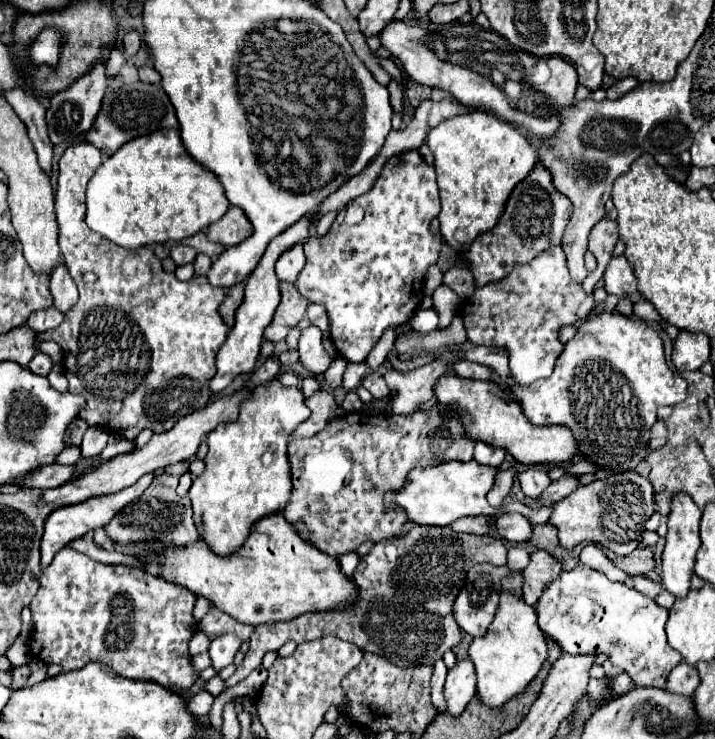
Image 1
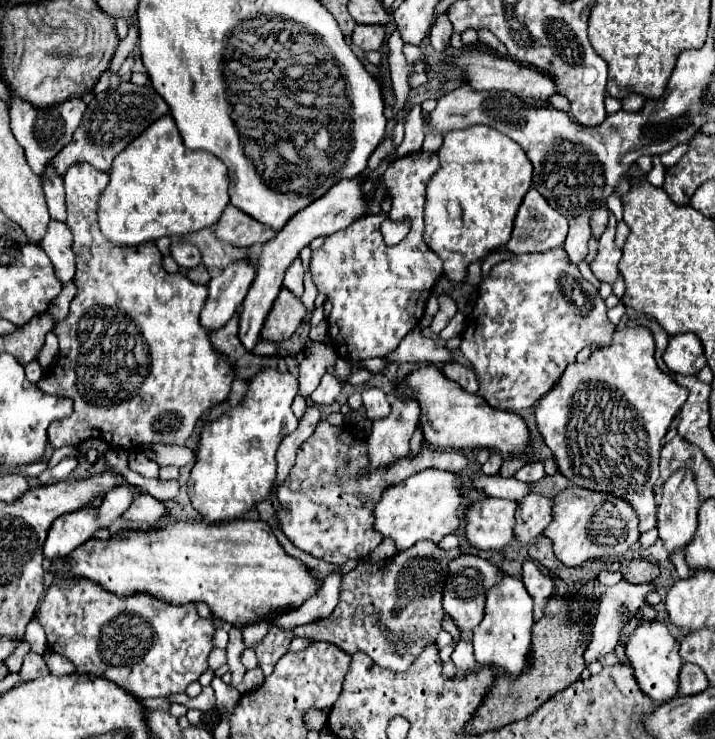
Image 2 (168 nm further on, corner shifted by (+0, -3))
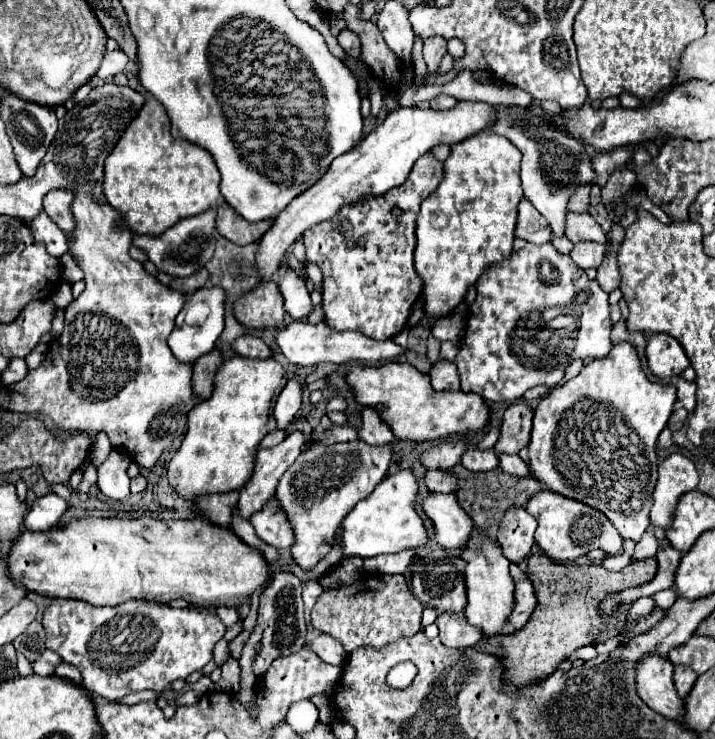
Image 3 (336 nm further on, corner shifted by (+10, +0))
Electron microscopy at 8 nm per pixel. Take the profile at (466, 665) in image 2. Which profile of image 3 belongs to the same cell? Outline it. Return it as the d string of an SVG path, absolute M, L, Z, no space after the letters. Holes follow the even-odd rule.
M443 613L437 619L437 627L441 643L451 649L467 649L481 639L481 631L473 629L473 625L469 625L463 615Z

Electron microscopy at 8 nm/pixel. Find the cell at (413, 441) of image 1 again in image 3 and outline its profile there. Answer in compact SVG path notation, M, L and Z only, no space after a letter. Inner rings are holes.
M275 497L267 501L261 511L251 515L249 521L255 527L257 537L263 539L267 545L275 549L289 549L293 545L293 527L289 525L289 517L281 513L275 501Z

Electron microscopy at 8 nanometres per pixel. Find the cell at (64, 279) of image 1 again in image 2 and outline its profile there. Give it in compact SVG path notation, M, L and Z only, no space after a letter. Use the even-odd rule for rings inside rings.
M57 220L49 222L47 234L39 242L43 252L51 258L55 266L55 274L63 284L71 282L75 276L75 256L73 256L71 244L73 244L73 236L69 228Z

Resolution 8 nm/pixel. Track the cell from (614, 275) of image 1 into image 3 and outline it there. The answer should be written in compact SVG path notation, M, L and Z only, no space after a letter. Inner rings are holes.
M577 243L571 251L571 259L581 269L599 269L603 261L605 245L603 243Z

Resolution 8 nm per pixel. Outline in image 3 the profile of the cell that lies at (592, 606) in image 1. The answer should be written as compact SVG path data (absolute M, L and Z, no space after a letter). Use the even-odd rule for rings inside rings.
M645 653L635 665L635 683L639 697L657 713L667 719L681 721L683 699L677 697L673 685L673 663L669 657L657 657L657 653Z

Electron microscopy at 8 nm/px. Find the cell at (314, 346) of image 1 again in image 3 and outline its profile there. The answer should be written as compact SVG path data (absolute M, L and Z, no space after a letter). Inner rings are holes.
M293 375L289 379L289 383L285 385L285 389L281 391L281 395L277 399L277 405L275 405L275 411L273 411L279 429L287 429L289 421L299 411L299 407L301 407L301 393L303 393L303 377Z

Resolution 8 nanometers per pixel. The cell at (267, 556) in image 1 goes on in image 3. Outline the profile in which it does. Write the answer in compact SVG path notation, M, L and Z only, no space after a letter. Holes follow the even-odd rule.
M87 517L87 519L75 519L69 525L61 527L61 529L53 529L47 533L31 533L31 531L23 531L21 537L17 539L17 543L11 549L13 553L9 555L9 569L13 573L13 579L21 581L29 591L37 591L39 595L45 597L63 597L63 599L81 599L87 601L91 605L121 605L123 601L129 599L151 599L151 601L159 601L159 603L169 603L173 599L185 599L187 603L191 603L193 607L199 609L209 609L215 611L217 607L231 607L237 609L239 605L243 605L255 591L263 589L269 583L269 565L263 557L263 553L259 549L251 549L247 543L243 543L231 529L215 525L211 521L205 519L187 519L187 521L159 521L153 517L141 517L141 519L97 519L97 517Z

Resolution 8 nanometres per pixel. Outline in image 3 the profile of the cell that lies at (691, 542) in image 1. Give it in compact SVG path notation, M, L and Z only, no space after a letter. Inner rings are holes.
M671 453L659 465L659 479L653 491L651 523L655 527L667 529L673 523L677 499L687 491L697 489L699 475L691 459L681 453Z

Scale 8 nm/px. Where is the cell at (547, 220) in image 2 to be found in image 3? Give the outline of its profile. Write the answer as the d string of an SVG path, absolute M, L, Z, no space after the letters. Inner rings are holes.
M523 199L519 203L515 237L523 239L527 243L533 243L533 245L543 245L543 243L551 241L551 229L547 225L547 221L539 215L539 211L527 199Z

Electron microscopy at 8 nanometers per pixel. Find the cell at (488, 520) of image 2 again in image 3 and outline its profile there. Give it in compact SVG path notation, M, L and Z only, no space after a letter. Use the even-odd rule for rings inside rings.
M431 493L423 501L423 509L435 525L435 539L439 545L447 549L465 549L475 525L469 513L457 505L457 497Z

